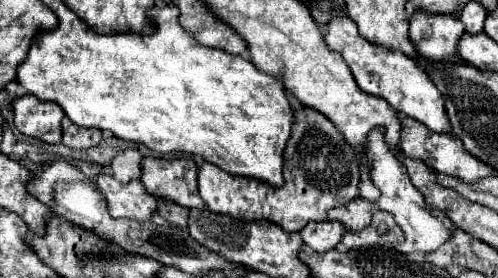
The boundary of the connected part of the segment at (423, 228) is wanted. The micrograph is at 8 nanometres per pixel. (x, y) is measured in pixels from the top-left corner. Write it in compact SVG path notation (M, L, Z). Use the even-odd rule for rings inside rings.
M383 126L373 128L369 132L365 154L367 154L367 160L369 160L369 178L381 192L375 206L379 210L391 212L395 216L397 224L403 228L403 232L405 232L405 242L401 244L403 252L411 254L411 252L437 250L451 236L451 222L441 210L429 206L423 200L423 196L417 194L417 188L411 184L405 164L399 162L397 154L391 152L391 146L385 142L385 128Z

